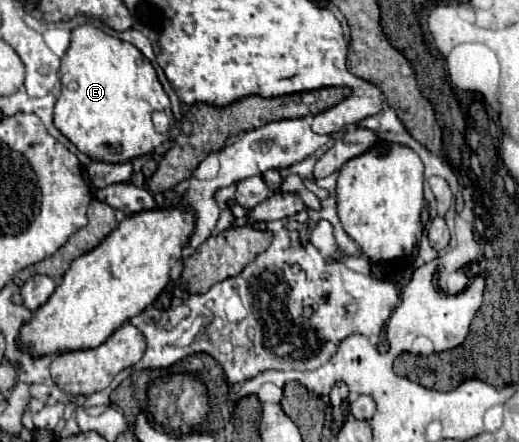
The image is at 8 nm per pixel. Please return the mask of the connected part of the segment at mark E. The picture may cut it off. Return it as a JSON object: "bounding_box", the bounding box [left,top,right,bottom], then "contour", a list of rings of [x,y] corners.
{"bounding_box":[54,22,170,162],"contour":[[[86,22],[82,26],[76,26],[72,30],[70,46],[62,58],[60,66],[60,78],[62,78],[62,94],[56,100],[54,110],[54,126],[86,156],[92,160],[102,162],[126,162],[136,156],[152,152],[156,146],[164,142],[164,134],[156,132],[152,124],[152,112],[164,110],[170,114],[170,100],[158,82],[156,70],[144,56],[140,56],[138,48],[132,48],[132,44],[124,44],[118,38],[112,38],[104,34],[94,24]]]}

